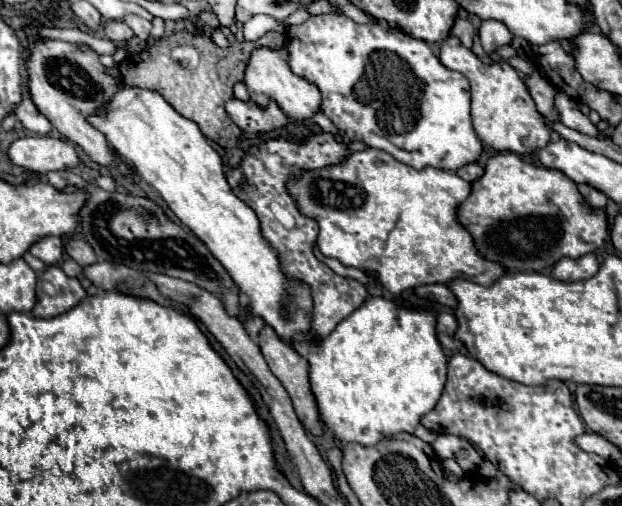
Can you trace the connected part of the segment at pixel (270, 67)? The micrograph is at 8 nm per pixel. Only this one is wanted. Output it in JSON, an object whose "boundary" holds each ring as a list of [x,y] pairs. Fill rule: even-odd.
{"boundary":[[[286,44],[280,46],[280,48],[268,48],[268,46],[254,48],[252,54],[250,54],[250,62],[246,66],[244,84],[250,92],[250,98],[256,104],[266,106],[268,100],[274,98],[278,102],[278,106],[282,108],[282,112],[286,116],[292,116],[294,120],[312,118],[312,114],[320,108],[320,98],[322,96],[320,96],[318,86],[290,70],[290,66],[288,66],[288,46]]]}

